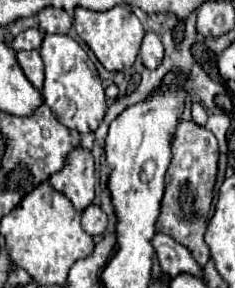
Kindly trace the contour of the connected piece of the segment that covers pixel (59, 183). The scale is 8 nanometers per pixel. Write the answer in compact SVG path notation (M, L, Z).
M77 147L67 155L67 161L59 173L49 179L51 187L63 193L77 211L85 211L95 197L95 169L93 157L87 149Z

